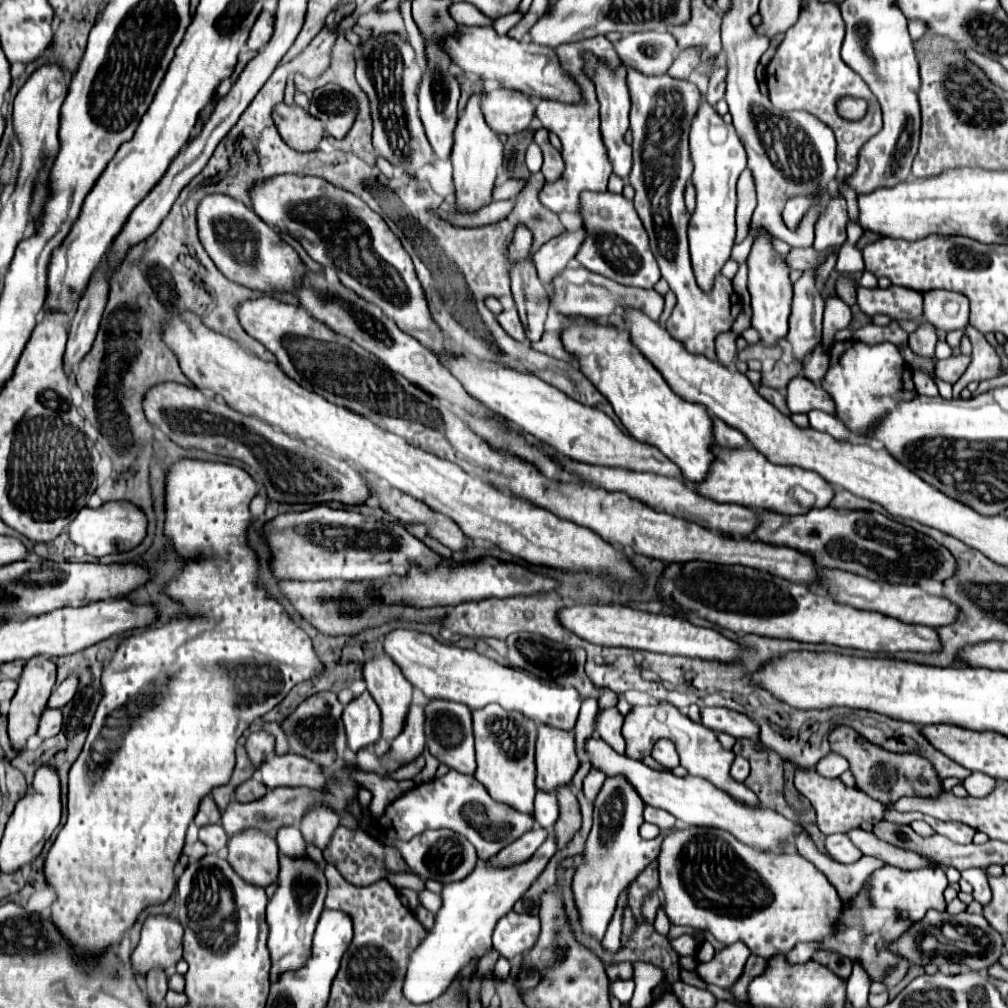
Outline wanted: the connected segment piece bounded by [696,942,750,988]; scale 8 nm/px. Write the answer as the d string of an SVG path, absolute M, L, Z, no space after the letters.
M734 942L732 946L724 946L710 962L698 964L698 974L704 982L712 982L720 988L732 986L732 982L738 980L746 960L750 956L748 946L744 942Z

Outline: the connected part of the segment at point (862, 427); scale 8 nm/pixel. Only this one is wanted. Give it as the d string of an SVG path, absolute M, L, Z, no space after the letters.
M858 340L836 342L830 350L830 368L820 386L834 398L836 412L842 424L856 436L866 436L882 418L886 418L900 402L910 402L918 398L916 386L912 382L912 370L906 368L898 348L890 342L882 344L862 344Z

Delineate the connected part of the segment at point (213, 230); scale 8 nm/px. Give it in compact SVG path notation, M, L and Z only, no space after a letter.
M228 196L204 198L204 202L198 206L198 230L200 242L212 262L236 284L266 292L294 292L306 276L306 266L296 250L250 208L246 208L242 202L230 200Z

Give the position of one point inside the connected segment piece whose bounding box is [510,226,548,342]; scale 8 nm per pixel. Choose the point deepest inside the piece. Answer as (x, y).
(530, 296)

